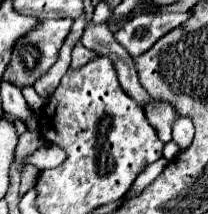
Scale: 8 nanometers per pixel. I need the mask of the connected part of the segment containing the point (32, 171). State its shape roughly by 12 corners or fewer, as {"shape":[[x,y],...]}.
{"shape":[[32,164],[22,170],[20,194],[38,182],[38,170]]}

